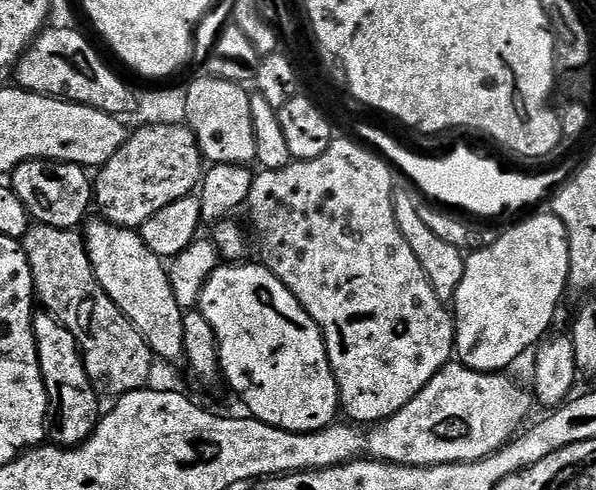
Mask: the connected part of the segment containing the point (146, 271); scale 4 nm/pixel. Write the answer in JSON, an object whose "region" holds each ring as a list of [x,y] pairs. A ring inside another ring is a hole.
{"region":[[[104,219],[96,220],[90,220],[83,229],[85,250],[91,259],[95,279],[103,287],[103,291],[107,291],[115,307],[119,307],[119,311],[123,311],[123,315],[137,328],[139,335],[143,335],[154,358],[180,362],[185,356],[185,313],[175,299],[166,262],[157,257],[155,251],[147,247],[147,243],[143,243],[138,230],[125,229],[122,225],[113,225]]]}

